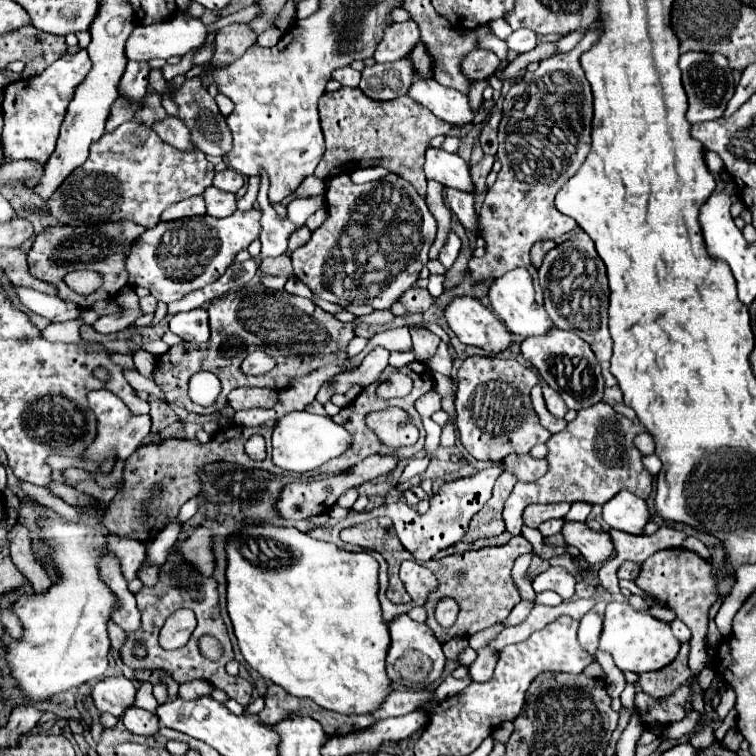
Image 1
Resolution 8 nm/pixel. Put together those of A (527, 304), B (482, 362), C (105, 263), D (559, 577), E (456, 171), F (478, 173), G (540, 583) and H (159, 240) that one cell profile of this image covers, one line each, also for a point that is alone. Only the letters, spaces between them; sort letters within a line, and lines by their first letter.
A
B
C
D G
E
F
H

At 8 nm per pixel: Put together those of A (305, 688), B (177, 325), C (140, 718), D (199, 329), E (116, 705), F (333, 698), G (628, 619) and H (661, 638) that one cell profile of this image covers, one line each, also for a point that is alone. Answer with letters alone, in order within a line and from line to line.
A F
B D
C
E
G H

